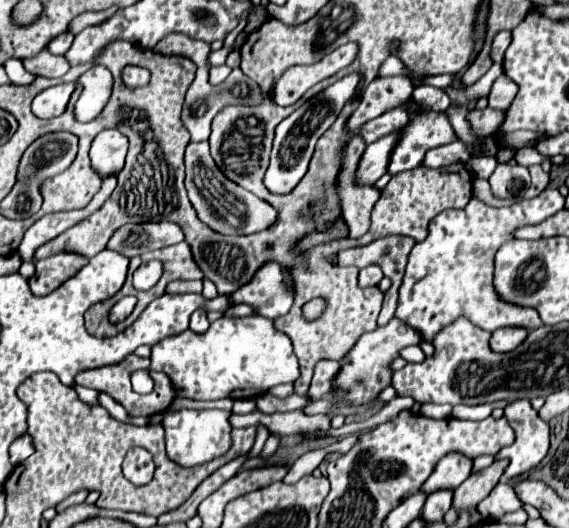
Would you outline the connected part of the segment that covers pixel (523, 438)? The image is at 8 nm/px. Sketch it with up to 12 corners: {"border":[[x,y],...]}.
{"border":[[529,400],[511,402],[505,418],[515,442],[503,480],[533,470],[549,450],[549,426]]}

